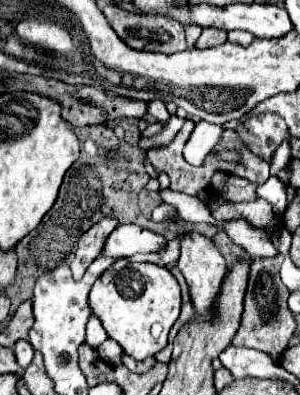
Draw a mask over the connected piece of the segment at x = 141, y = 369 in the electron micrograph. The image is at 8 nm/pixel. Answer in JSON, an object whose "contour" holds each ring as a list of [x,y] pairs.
{"contour":[[[126,356],[126,358],[124,358],[124,364],[126,364],[126,368],[130,368],[130,370],[136,372],[136,374],[146,374],[146,372],[156,364],[156,360],[154,360],[154,358],[146,358],[146,360],[142,360],[142,362],[136,362],[134,358]]]}

